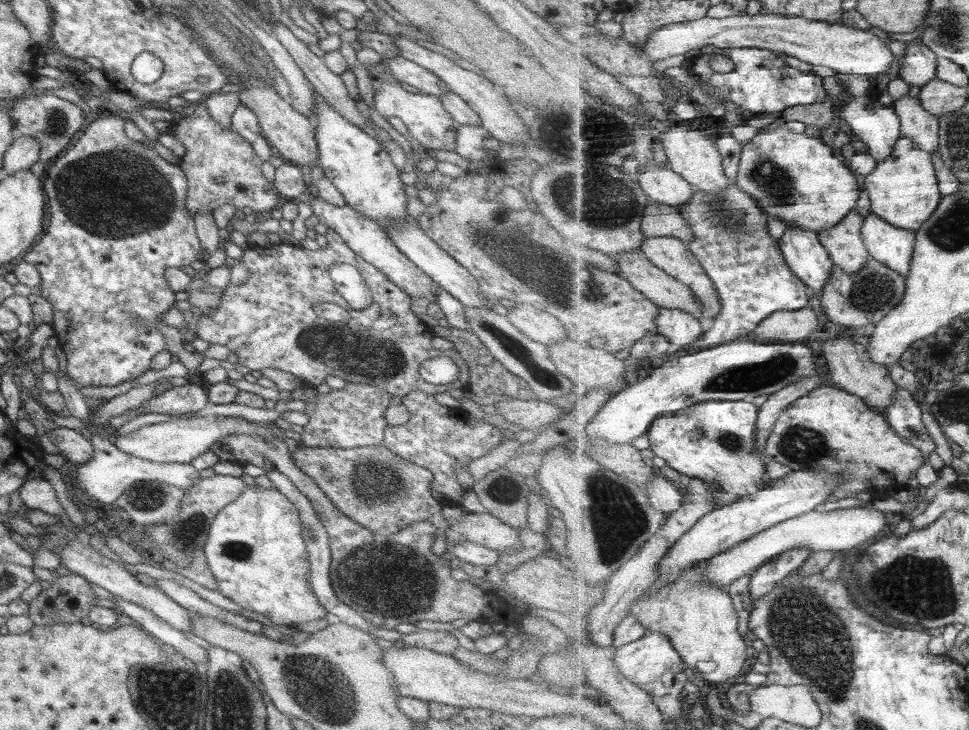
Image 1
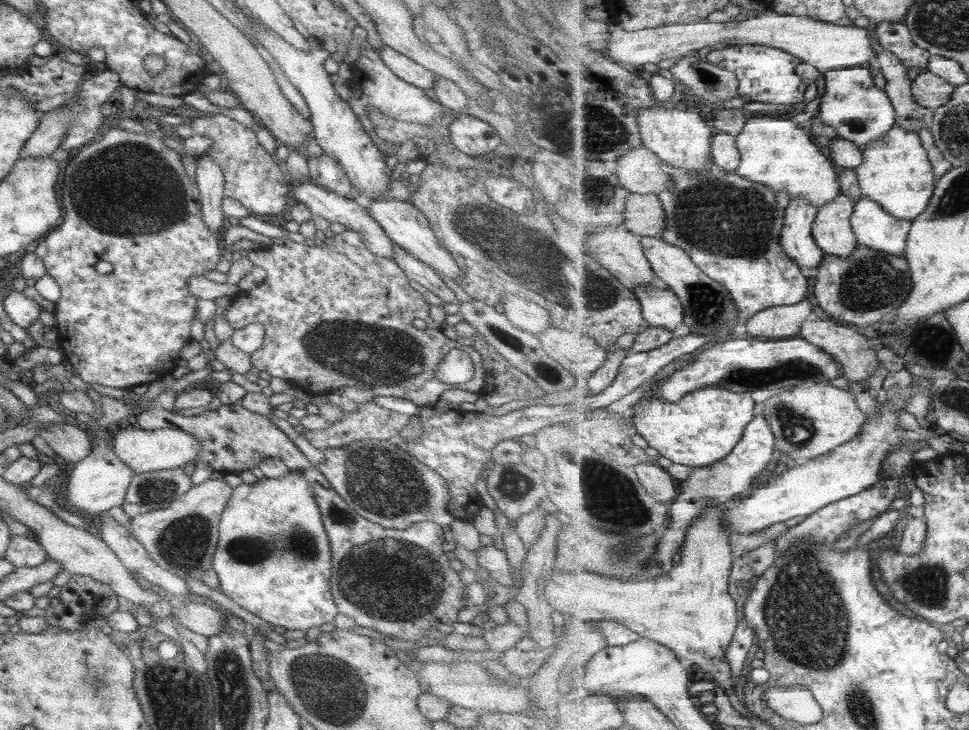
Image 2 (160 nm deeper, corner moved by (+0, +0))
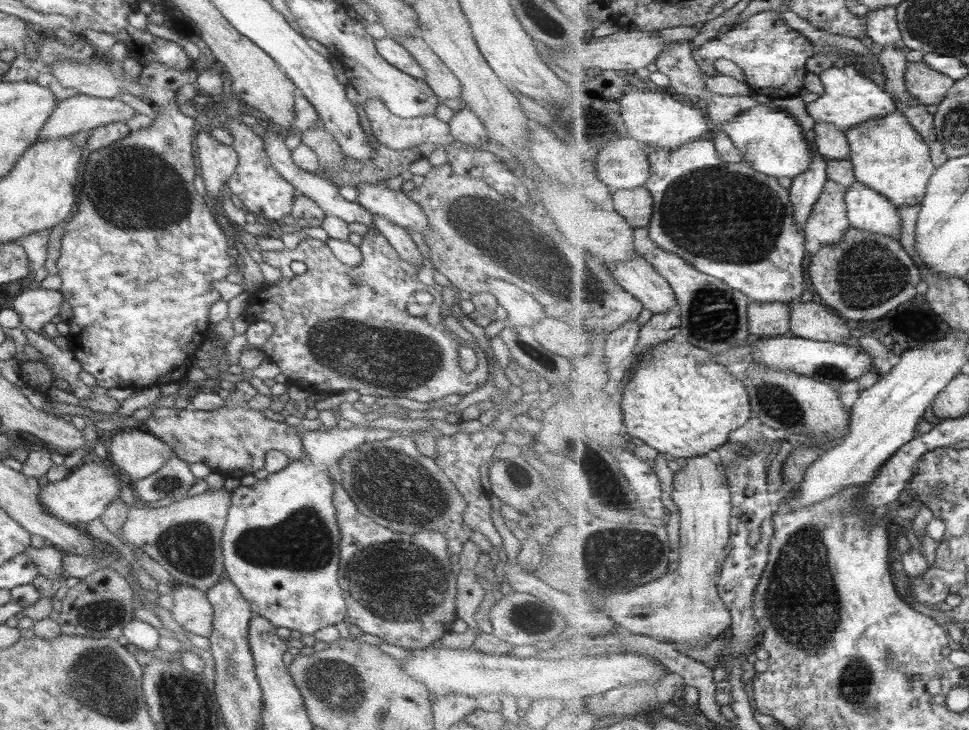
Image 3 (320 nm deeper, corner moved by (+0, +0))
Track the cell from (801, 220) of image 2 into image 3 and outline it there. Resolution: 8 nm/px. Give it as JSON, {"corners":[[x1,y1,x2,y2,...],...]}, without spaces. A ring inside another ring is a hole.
{"corners":[[816,153,813,154,810,169,792,180,790,200,794,206,794,217,800,227,804,228,807,224,829,179,828,159]]}

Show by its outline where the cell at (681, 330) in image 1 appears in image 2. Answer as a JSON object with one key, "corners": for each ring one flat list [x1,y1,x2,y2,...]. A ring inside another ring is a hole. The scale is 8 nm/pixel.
{"corners":[[665,285,633,287,633,292,643,306,643,318,650,326,675,330,679,324,685,324,685,308,675,292]]}

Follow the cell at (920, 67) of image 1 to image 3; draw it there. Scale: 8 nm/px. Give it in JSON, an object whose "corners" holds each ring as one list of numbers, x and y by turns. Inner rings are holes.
{"corners":[[895,7,870,9,866,14,866,33,880,45,897,43,901,48,909,51,903,42,902,29,898,23,898,11]]}

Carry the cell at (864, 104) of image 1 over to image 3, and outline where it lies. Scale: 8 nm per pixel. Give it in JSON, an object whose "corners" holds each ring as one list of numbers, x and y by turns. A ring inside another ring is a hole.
{"corners":[[850,61,828,68,818,75,825,85,825,93,812,102,804,103,807,114,815,122,832,122,846,132,862,122,878,119,898,110,893,96,879,88,876,82,860,74]]}

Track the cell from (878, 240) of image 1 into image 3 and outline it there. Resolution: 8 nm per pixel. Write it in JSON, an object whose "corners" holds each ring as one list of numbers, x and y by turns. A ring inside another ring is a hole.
{"corners":[[855,181,846,192,846,203,851,226,899,240,902,237,898,206,878,190]]}

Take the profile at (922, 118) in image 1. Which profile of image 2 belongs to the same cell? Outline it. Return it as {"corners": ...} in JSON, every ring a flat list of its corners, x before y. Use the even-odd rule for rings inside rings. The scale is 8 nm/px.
{"corners":[[883,49,883,52,879,52,877,56,879,57,879,64,881,64,881,70,883,70,884,77,886,78,885,87,887,95,891,98,893,106,896,108,897,124,904,129,912,130,916,133,921,129,930,128,930,124,934,121,934,110,921,106,913,97,913,81,909,80,909,76,907,76,908,68,890,50]]}

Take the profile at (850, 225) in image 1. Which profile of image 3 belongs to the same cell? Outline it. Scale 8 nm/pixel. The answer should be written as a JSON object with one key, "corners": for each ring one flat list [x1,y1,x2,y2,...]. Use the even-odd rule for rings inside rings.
{"corners":[[829,179,826,182,821,198,804,226,807,238,816,239,821,245,838,245,851,227,846,203,845,185]]}

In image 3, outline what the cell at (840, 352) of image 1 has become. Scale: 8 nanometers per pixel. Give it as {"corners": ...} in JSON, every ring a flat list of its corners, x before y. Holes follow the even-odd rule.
{"corners":[[795,302,791,309,791,331,796,337,814,339,817,342,847,344,849,326,847,320,830,307,817,302]]}

